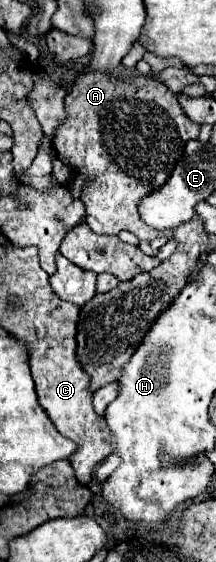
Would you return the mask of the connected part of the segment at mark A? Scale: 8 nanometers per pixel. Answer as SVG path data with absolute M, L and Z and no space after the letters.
M88 72L74 82L64 100L64 108L66 120L56 128L52 146L58 158L72 170L72 174L80 174L86 178L80 194L80 200L86 206L86 224L96 234L120 234L122 230L128 230L140 240L154 240L156 236L160 236L160 230L142 222L138 202L166 184L176 162L182 158L186 142L198 140L200 132L200 126L186 118L178 102L178 94L170 92L152 76L110 78L102 72Z

